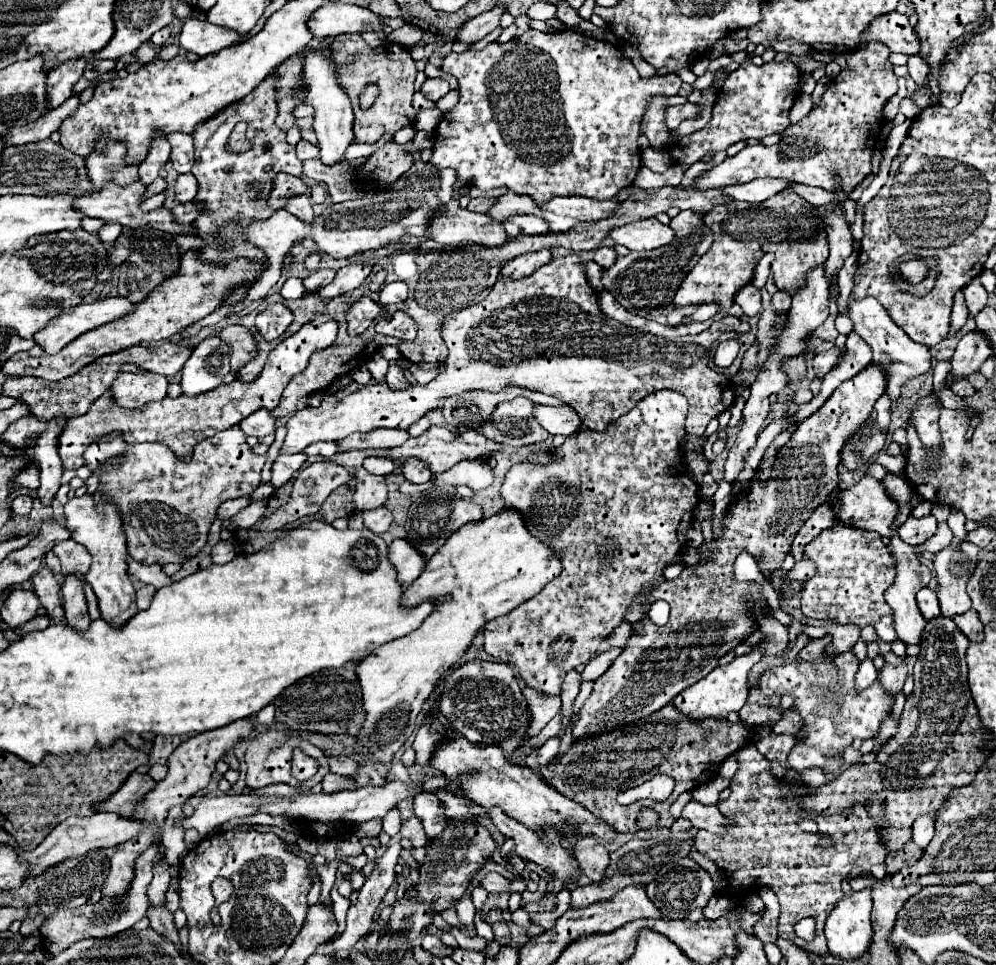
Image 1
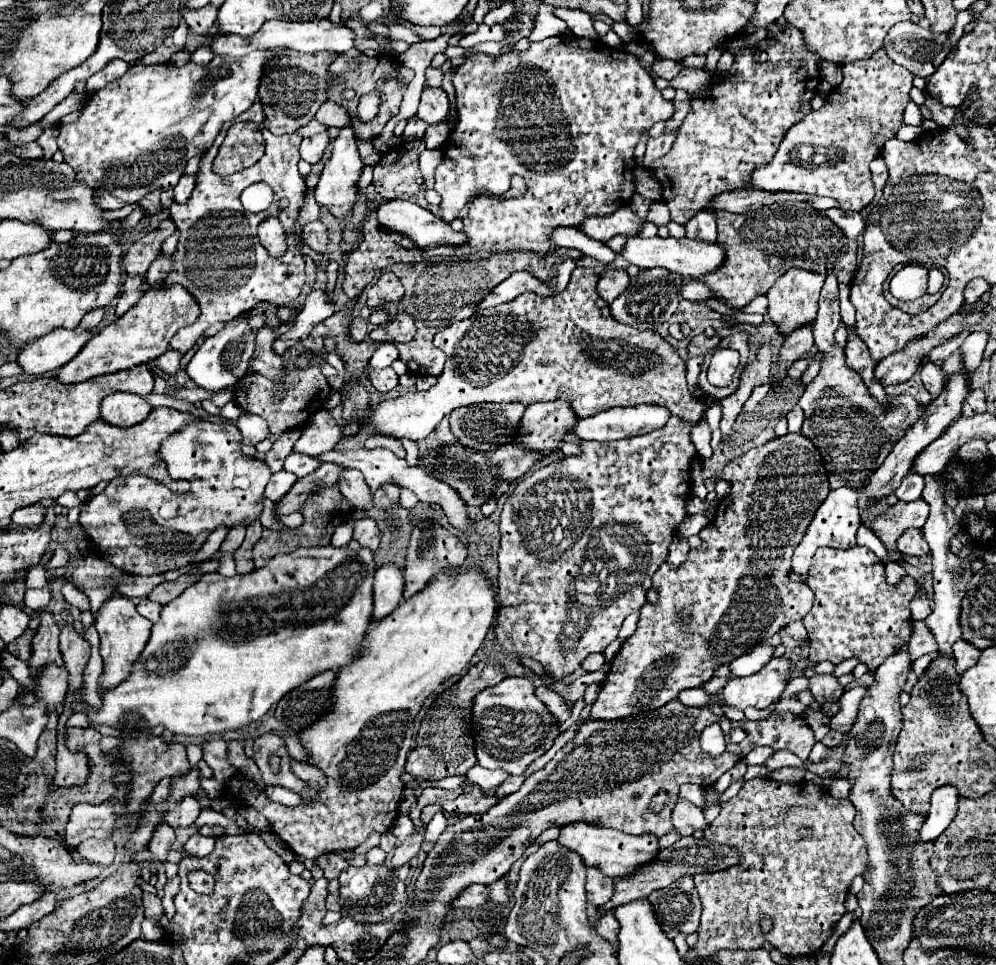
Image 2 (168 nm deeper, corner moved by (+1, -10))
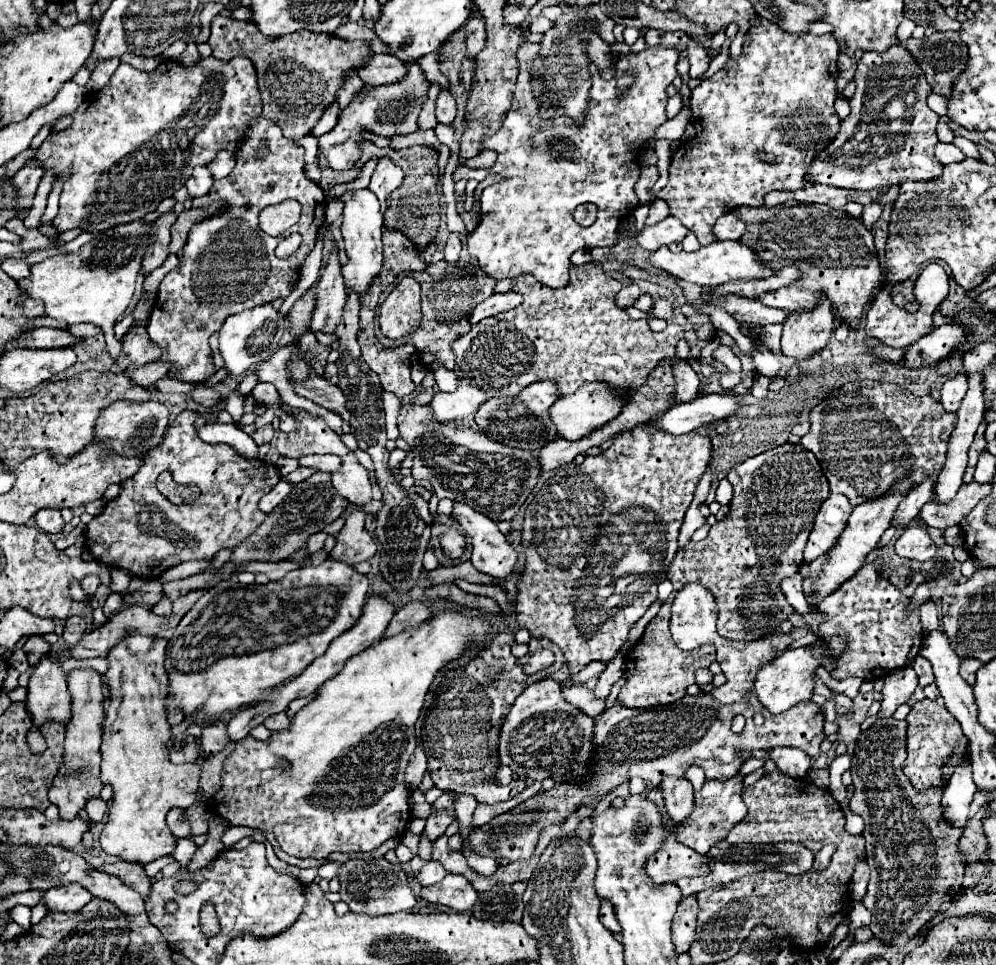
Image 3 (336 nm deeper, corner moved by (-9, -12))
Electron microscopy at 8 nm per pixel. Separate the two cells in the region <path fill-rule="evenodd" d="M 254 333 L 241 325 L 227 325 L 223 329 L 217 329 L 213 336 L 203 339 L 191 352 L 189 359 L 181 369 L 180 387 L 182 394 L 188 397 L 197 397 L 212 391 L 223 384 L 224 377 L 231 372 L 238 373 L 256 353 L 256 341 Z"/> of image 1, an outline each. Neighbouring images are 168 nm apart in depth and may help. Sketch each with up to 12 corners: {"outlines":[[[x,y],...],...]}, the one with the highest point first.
{"outlines":[[[241,325],[217,329],[228,343],[230,372],[238,373],[256,353],[254,333]],[[203,339],[181,369],[182,394],[197,397],[223,384],[228,343]]]}

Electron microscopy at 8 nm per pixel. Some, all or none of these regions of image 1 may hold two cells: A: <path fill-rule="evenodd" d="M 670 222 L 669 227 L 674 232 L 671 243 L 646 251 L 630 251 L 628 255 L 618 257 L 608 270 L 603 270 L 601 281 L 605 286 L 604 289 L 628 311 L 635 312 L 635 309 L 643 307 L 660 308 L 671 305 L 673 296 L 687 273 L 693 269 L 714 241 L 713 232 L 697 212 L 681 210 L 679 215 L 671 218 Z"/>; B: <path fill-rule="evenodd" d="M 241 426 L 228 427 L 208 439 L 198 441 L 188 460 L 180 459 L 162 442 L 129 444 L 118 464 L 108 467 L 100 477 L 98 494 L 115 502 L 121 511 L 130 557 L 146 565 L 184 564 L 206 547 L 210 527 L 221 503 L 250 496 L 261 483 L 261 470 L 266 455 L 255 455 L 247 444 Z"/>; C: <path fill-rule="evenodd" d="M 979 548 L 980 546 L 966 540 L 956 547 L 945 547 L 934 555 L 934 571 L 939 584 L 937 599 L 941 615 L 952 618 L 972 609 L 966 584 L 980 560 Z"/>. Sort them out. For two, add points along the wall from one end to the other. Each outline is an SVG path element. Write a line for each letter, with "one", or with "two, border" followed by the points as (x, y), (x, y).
A: one
B: one
C: one

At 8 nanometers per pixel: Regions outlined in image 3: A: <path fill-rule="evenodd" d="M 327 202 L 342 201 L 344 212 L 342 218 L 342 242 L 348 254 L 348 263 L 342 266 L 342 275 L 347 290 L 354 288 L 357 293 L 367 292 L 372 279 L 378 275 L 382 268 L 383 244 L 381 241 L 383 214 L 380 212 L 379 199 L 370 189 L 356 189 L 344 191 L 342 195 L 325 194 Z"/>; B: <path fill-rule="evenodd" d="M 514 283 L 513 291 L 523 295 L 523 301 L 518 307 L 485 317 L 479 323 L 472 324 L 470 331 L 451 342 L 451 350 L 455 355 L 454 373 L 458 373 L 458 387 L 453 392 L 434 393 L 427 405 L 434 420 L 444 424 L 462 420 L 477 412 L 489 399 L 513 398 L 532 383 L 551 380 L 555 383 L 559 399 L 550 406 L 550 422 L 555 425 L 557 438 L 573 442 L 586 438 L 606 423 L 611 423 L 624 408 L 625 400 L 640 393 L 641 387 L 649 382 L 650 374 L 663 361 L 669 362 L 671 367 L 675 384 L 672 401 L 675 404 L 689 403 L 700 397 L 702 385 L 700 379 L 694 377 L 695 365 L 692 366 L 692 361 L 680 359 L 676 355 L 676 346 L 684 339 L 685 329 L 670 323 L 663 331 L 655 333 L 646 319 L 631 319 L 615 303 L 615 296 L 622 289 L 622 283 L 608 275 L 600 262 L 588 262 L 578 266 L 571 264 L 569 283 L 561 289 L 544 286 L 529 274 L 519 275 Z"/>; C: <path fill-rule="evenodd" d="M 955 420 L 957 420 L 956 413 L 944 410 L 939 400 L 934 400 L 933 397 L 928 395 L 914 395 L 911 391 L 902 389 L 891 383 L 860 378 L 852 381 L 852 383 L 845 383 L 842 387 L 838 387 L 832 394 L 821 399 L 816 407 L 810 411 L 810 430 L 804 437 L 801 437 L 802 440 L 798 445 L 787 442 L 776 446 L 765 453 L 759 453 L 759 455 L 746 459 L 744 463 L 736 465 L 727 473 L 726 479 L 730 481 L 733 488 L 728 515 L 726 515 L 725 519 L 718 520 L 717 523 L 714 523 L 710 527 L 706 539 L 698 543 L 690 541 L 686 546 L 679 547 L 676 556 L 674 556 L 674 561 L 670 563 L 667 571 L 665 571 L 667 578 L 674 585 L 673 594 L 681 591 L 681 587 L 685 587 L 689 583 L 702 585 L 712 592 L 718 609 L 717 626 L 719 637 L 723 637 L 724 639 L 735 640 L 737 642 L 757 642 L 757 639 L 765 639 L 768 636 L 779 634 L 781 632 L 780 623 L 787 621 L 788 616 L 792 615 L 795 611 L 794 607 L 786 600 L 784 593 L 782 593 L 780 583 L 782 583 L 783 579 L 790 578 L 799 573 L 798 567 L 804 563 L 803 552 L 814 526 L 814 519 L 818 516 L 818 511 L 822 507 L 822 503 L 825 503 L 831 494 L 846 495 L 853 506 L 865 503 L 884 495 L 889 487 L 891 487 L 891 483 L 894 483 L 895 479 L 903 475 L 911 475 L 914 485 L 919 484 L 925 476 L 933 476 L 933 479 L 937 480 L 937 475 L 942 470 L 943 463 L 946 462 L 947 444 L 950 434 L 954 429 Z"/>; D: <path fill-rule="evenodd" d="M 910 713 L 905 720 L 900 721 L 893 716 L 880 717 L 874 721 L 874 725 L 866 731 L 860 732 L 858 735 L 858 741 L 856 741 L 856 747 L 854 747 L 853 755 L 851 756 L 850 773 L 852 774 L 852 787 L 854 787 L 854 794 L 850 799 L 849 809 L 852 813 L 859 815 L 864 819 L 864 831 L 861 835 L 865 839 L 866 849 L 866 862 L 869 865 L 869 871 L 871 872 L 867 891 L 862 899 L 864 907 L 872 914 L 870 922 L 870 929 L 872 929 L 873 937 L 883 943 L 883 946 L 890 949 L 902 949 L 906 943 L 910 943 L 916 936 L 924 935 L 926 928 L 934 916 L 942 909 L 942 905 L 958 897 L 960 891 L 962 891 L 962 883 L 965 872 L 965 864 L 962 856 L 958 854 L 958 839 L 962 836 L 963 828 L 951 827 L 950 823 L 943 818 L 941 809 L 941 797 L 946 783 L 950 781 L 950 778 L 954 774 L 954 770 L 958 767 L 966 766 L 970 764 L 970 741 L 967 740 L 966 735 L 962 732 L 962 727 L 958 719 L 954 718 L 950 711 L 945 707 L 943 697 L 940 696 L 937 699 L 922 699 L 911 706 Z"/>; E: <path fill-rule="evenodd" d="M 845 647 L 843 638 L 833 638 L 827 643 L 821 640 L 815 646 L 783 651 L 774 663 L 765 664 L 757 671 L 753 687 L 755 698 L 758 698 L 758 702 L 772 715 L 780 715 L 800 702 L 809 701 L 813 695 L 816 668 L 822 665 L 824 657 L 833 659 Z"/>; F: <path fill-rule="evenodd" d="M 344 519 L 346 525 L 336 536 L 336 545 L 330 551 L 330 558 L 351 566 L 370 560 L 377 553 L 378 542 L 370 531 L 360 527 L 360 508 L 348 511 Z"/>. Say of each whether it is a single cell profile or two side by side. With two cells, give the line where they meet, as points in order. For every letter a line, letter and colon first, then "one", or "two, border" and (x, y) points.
A: one
B: two, border (559, 397), (571, 394), (584, 383), (601, 382), (624, 400)
C: two, border (800, 442), (820, 463), (823, 474), (829, 483), (831, 493)
D: two, border (905, 720), (907, 725), (906, 758), (902, 763), (902, 771), (916, 790), (941, 789)
E: one
F: one

